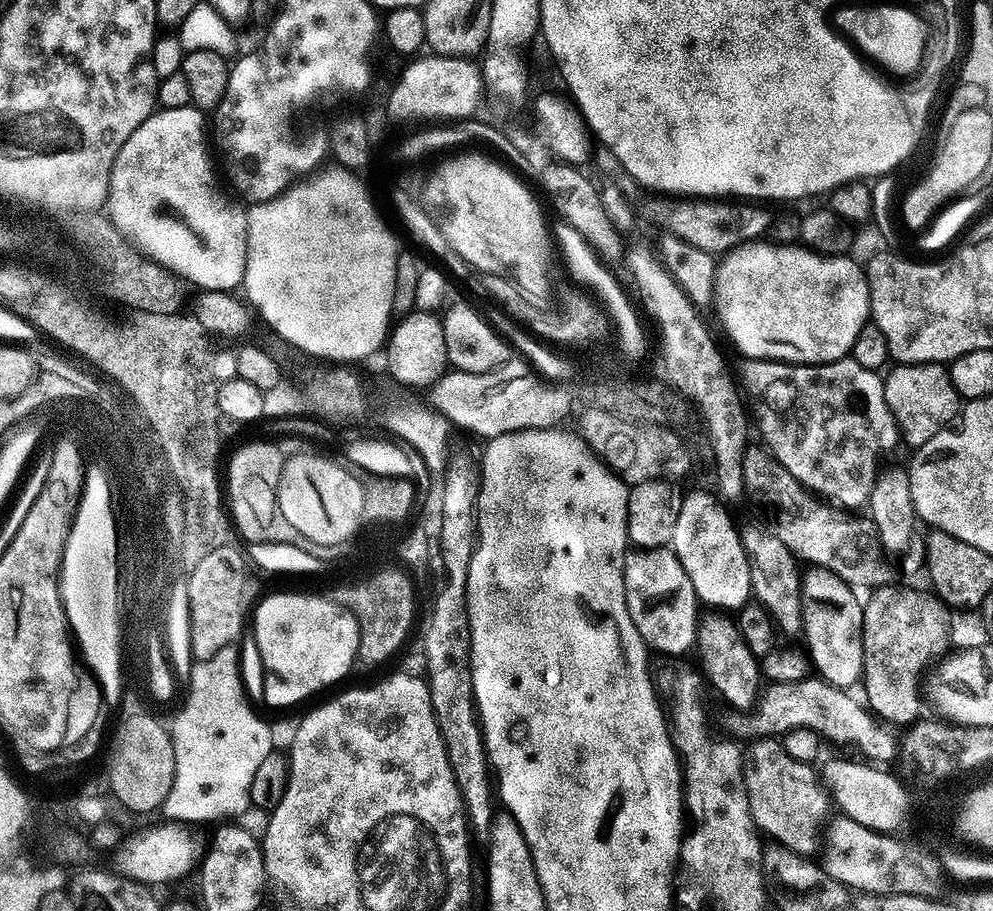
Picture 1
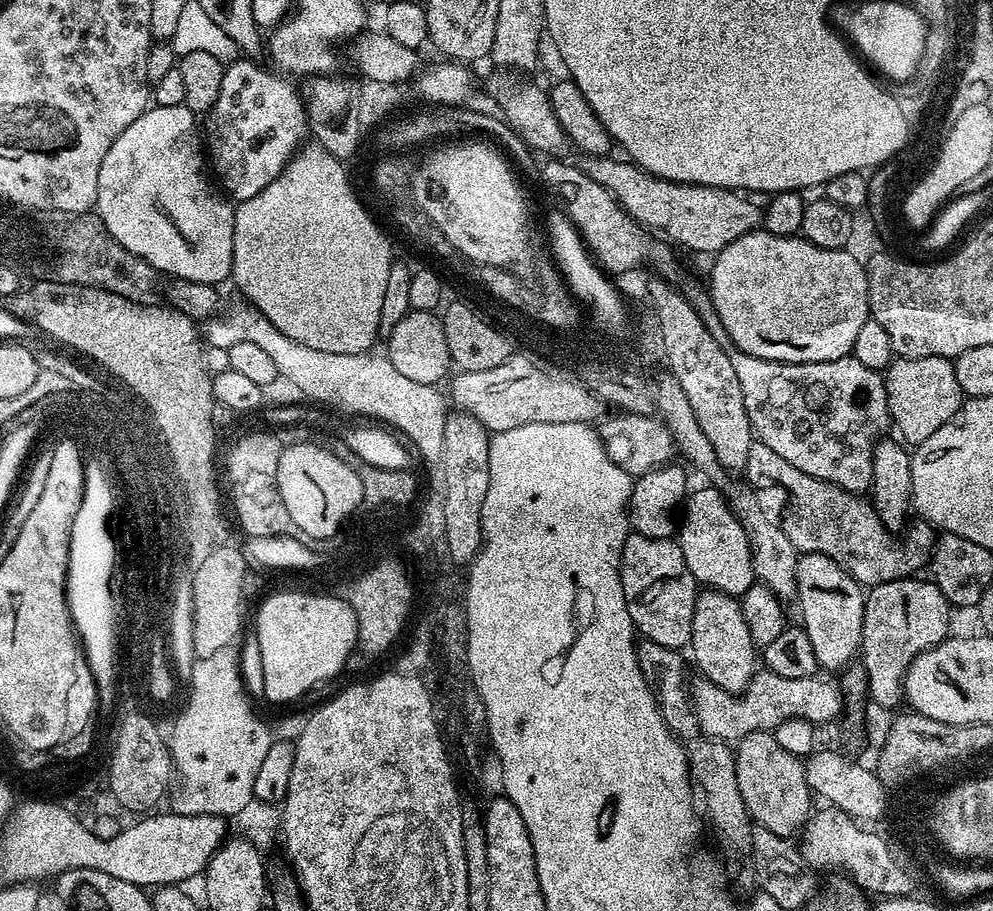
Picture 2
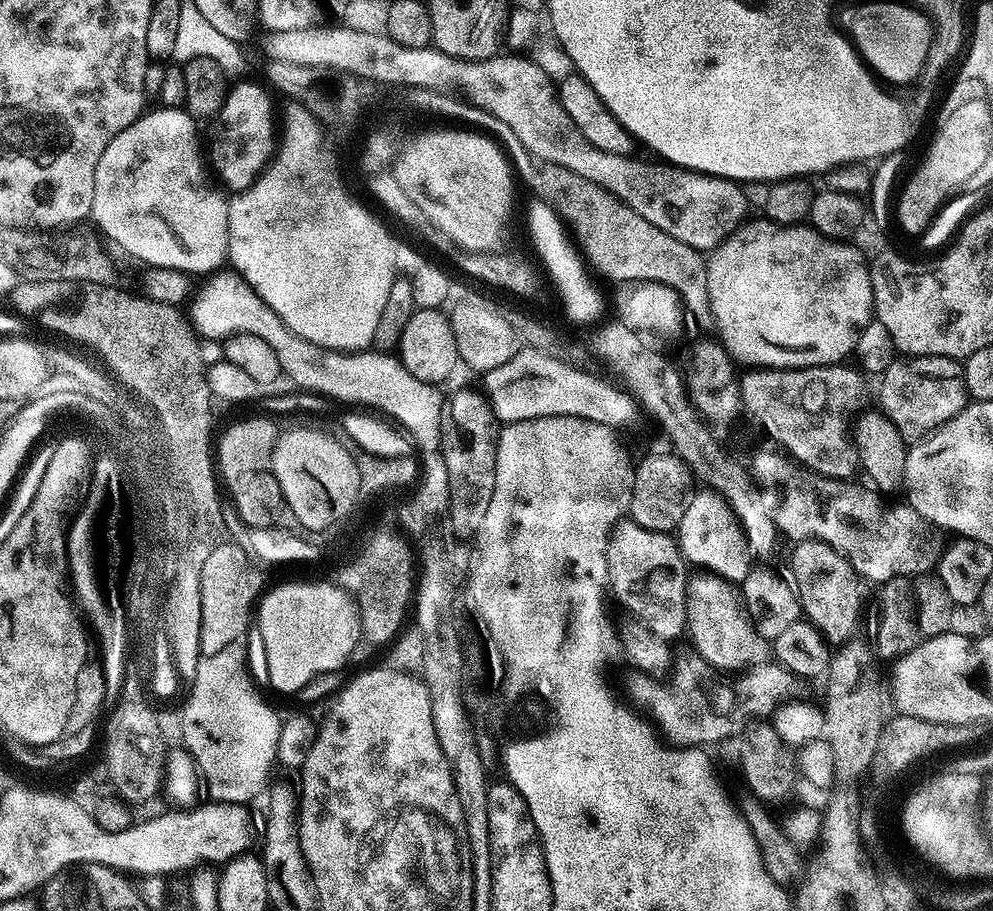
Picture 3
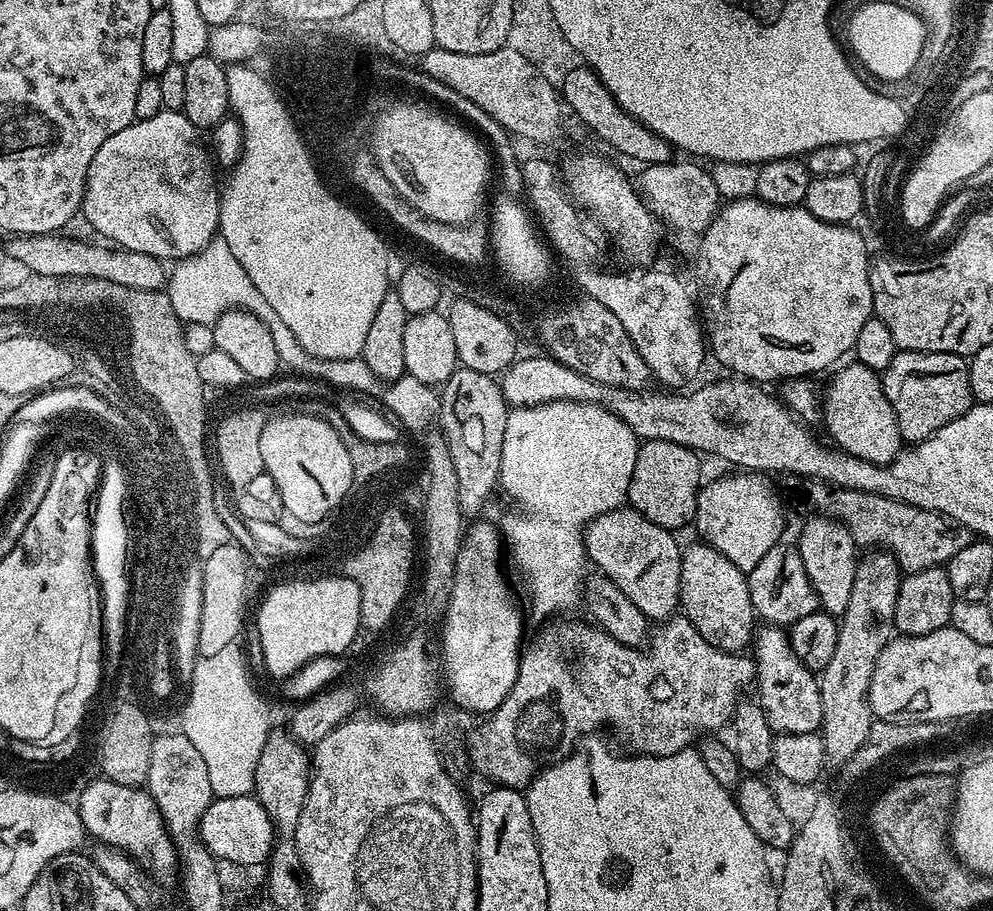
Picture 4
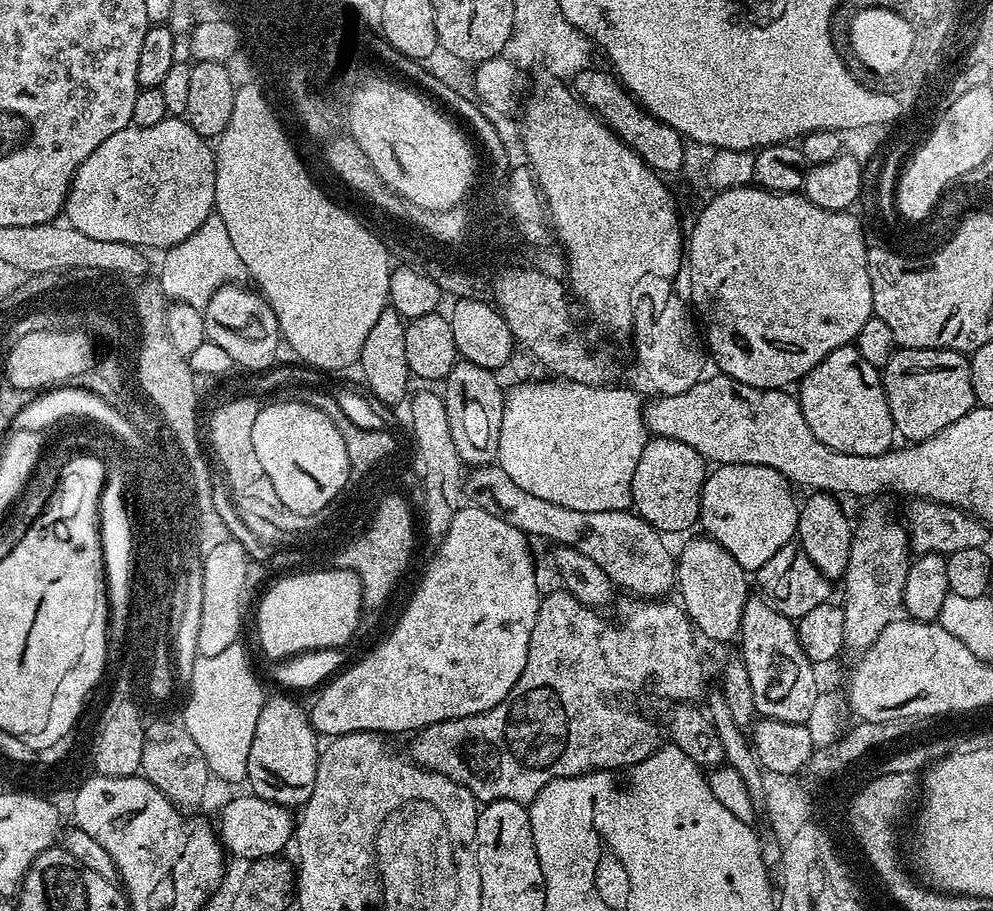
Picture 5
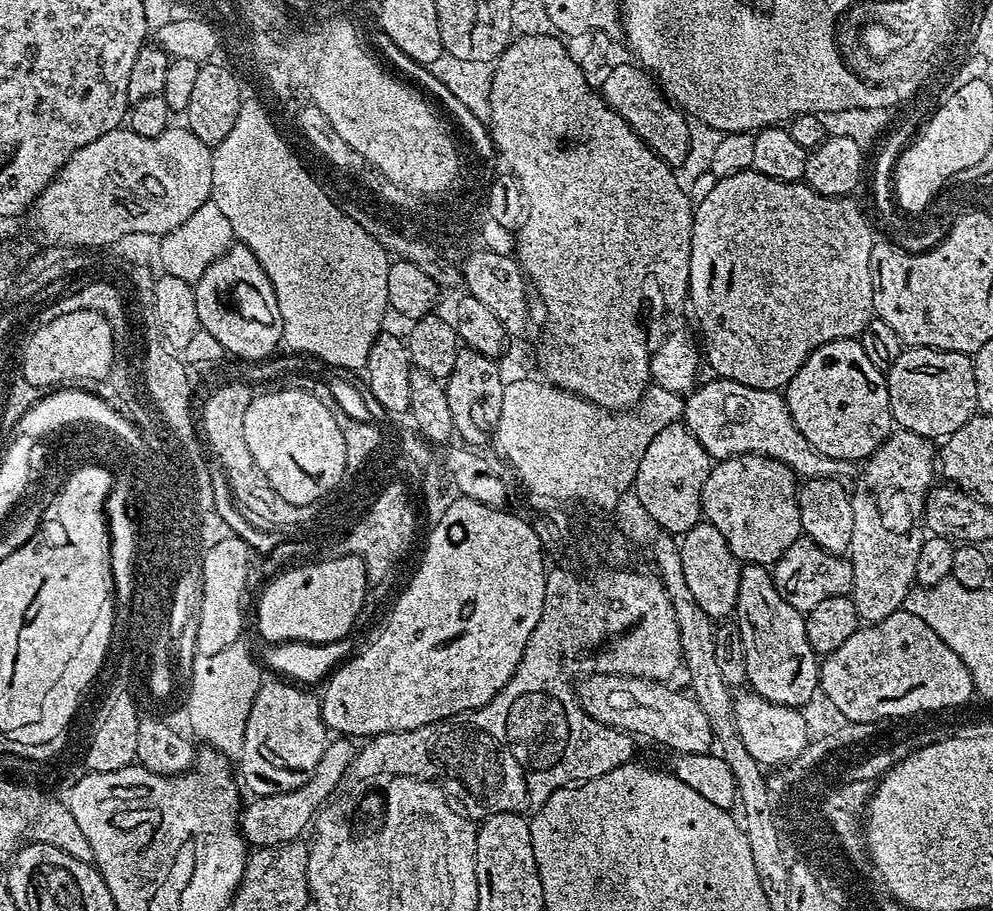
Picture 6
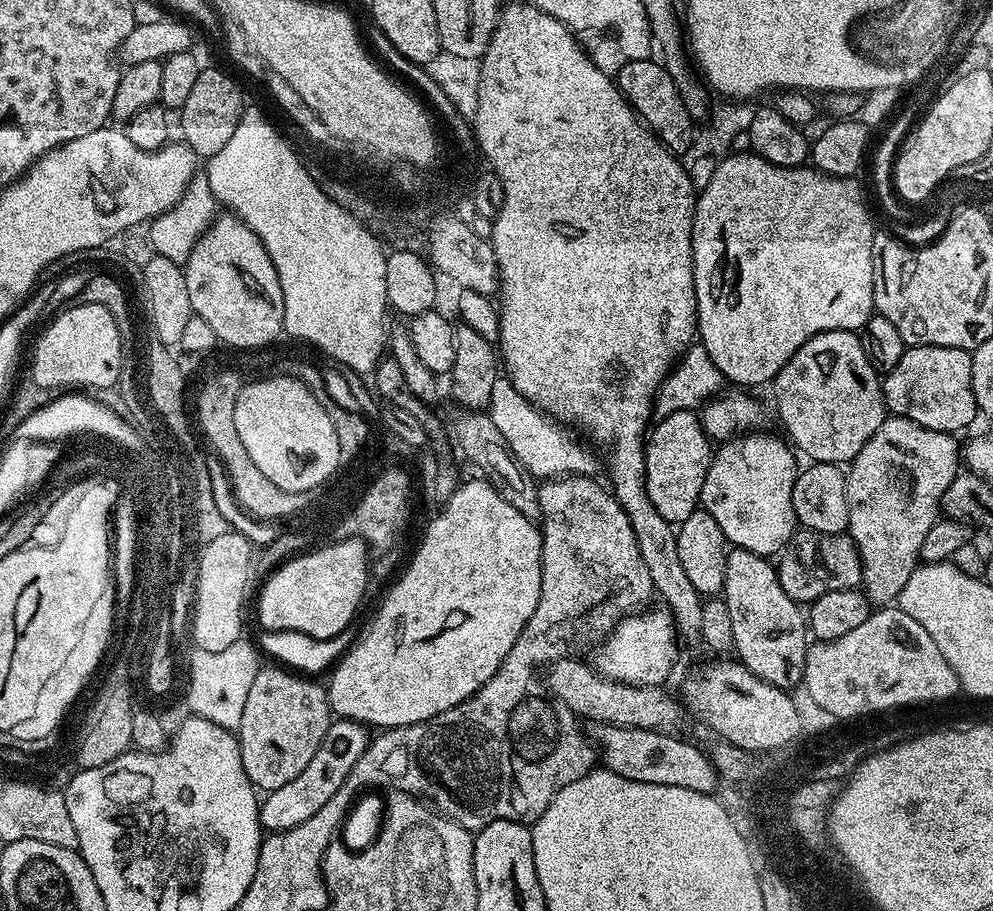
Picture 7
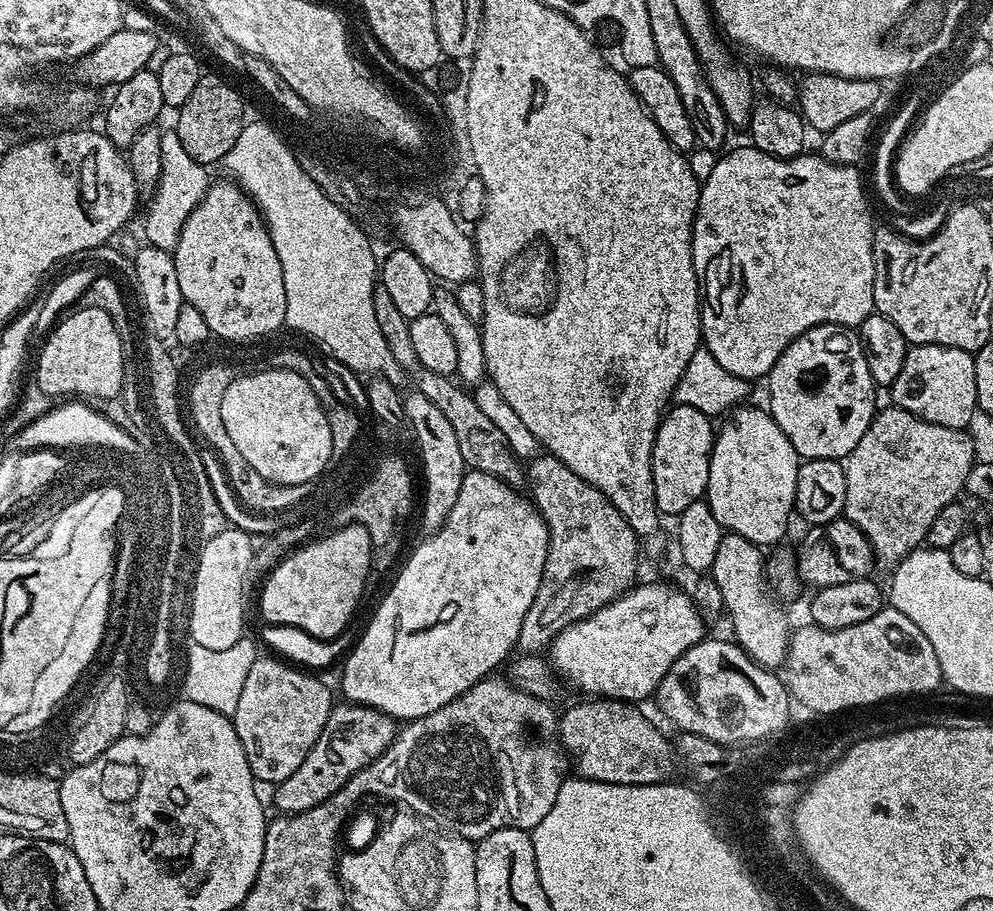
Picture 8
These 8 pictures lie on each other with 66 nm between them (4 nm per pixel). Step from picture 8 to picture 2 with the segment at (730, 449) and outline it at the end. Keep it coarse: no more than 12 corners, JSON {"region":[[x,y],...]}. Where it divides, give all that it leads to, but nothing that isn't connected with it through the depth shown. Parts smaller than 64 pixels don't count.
{"region":[[715,487],[687,497],[678,543],[727,596],[754,583],[745,525]]}

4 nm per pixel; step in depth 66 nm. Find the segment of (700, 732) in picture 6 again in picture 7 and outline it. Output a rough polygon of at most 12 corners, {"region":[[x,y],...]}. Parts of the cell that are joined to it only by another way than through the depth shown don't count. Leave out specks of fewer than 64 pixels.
{"region":[[572,656],[545,687],[581,719],[672,730],[681,703],[659,685],[601,676]]}

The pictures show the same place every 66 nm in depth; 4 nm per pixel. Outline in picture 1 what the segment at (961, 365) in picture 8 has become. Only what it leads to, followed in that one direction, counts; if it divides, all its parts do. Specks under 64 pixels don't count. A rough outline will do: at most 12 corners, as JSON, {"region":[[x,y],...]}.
{"region":[[896,364],[884,393],[912,446],[962,411],[943,364]]}

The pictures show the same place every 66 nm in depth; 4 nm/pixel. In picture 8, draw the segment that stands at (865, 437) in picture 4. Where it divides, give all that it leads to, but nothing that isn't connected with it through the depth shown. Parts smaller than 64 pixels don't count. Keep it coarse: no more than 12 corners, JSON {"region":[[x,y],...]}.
{"region":[[819,324],[768,371],[801,461],[843,461],[878,411],[860,337]]}

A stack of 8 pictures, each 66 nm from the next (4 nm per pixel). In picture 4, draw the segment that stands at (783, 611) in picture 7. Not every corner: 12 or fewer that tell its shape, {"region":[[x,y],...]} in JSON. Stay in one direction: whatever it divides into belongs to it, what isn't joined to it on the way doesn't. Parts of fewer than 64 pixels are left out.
{"region":[[780,626],[754,636],[773,733],[819,733],[820,682]]}

